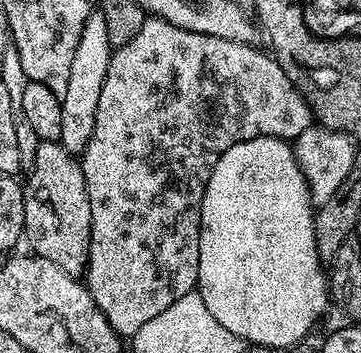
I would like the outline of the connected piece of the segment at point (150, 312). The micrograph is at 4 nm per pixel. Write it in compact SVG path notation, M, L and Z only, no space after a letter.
M146 18L143 29L127 41L127 45L116 48L110 54L107 77L103 81L103 89L99 92L99 109L95 109L95 129L91 133L91 141L85 146L80 156L81 172L87 185L87 201L91 201L91 237L89 238L89 260L85 262L83 282L95 305L107 317L113 330L122 337L132 337L136 331L143 329L151 317L163 313L167 305L175 305L179 297L191 293L197 286L199 273L199 233L201 232L201 206L203 193L207 189L207 181L211 177L211 169L231 149L231 145L251 141L255 137L270 135L276 139L292 141L303 133L314 122L313 110L307 101L295 89L295 85L283 73L283 69L272 54L260 51L260 46L235 41L223 41L223 37L211 37L203 33L191 33L187 29L179 29L162 19Z

